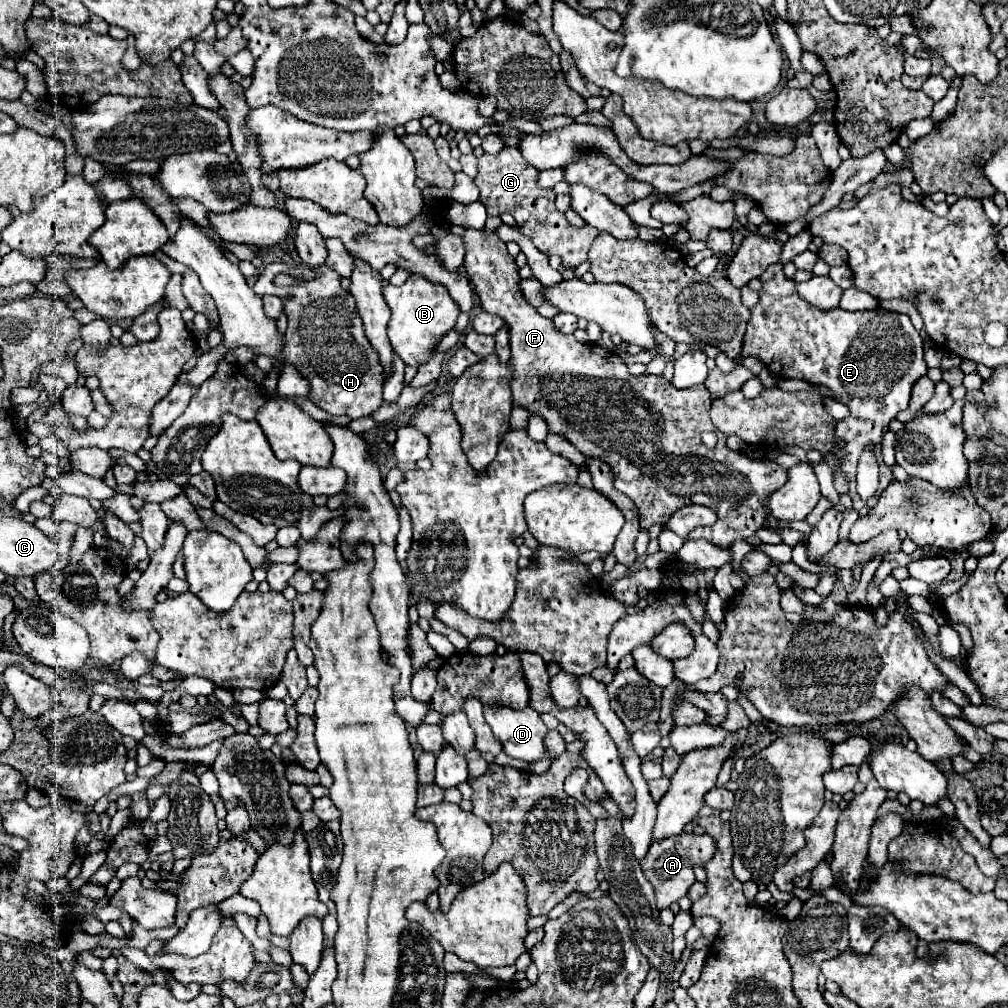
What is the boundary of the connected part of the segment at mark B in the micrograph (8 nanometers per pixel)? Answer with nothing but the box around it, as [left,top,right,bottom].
[383,275,461,367]

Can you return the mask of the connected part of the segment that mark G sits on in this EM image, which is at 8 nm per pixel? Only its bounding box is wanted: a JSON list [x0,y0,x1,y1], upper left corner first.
[475,146,599,269]

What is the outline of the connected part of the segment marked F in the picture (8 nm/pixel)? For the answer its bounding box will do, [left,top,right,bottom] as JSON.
[463,231,787,549]

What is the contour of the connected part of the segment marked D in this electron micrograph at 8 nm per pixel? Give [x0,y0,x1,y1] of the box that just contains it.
[483,707,547,763]

